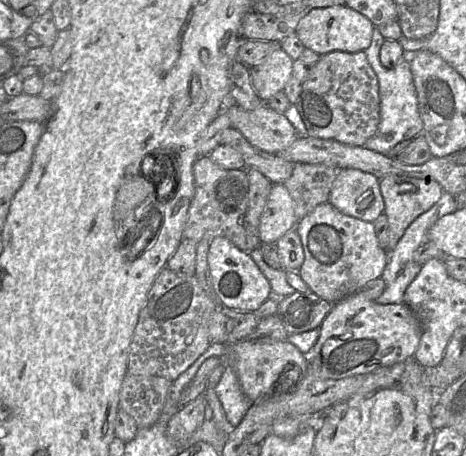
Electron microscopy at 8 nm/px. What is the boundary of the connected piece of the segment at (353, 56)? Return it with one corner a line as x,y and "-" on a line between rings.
333,51
322,55
303,83
295,106
305,123
309,137
334,140
350,146
364,146
366,141
376,134
380,122
378,78
365,52

